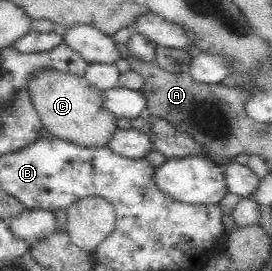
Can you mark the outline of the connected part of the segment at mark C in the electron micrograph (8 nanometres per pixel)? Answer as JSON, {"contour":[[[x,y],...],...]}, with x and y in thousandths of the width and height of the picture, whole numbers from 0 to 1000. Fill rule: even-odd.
{"contour":[[[158,262],[121,280],[99,310],[121,391],[151,439],[154,465],[188,498],[250,517],[290,539],[386,542],[430,469],[430,432],[382,395],[368,332],[335,317],[313,284],[224,262]]]}

